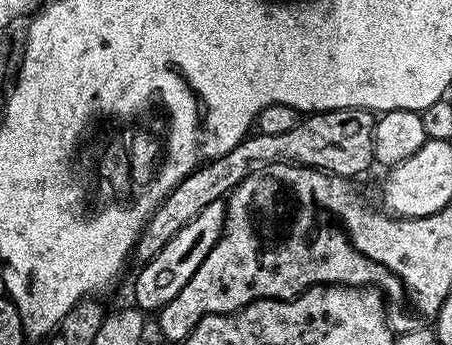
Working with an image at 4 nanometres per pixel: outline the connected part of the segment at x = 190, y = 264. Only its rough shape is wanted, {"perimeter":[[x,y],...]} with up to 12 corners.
{"perimeter":[[207,203],[133,281],[132,304],[159,311],[187,287],[225,226]]}

